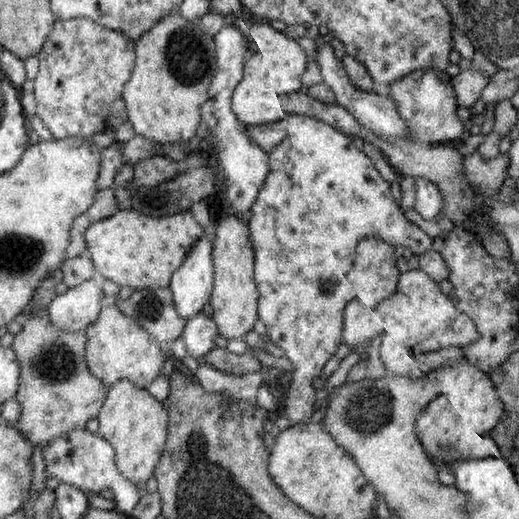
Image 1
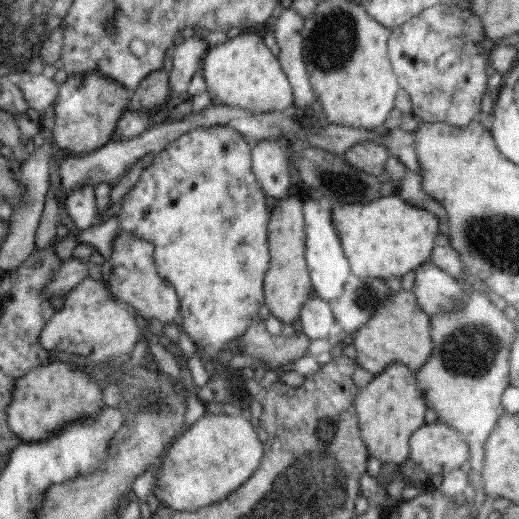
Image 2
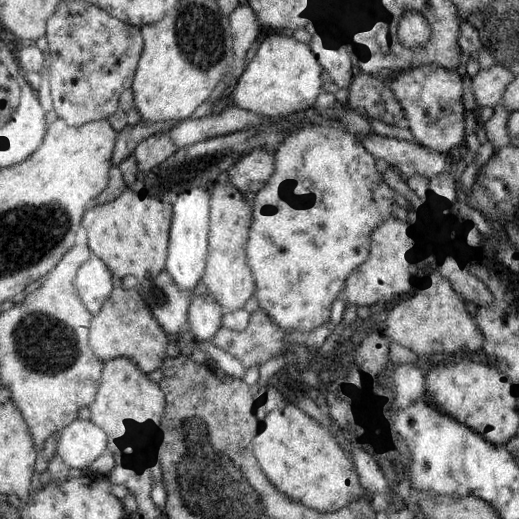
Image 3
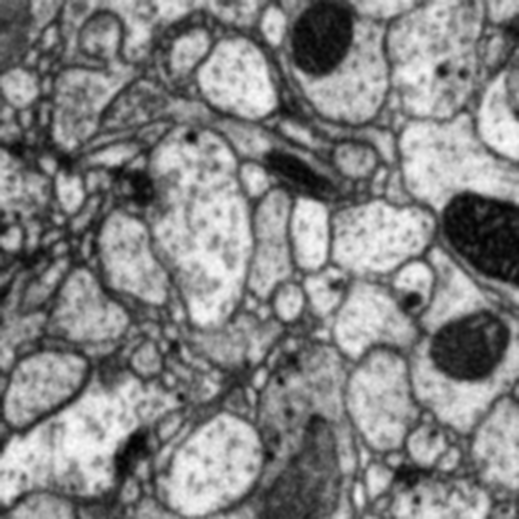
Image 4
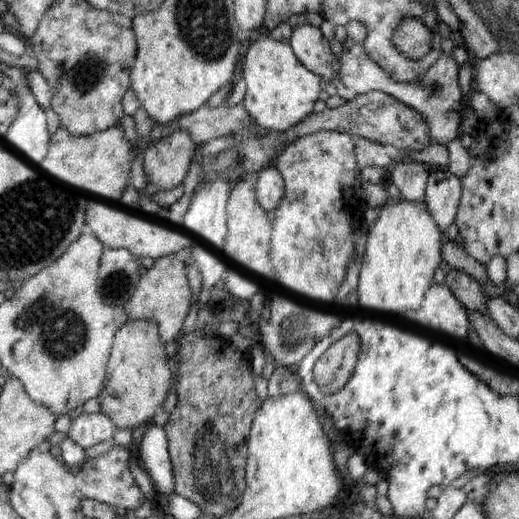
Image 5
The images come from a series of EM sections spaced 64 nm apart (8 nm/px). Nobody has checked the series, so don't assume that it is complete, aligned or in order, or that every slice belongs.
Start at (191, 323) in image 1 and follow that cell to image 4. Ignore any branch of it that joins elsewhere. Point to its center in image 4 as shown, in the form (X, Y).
(288, 304)

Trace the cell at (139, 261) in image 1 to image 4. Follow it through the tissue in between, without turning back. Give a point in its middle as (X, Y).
(371, 239)

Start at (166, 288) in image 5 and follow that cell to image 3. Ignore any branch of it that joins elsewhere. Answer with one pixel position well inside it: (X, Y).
(127, 328)

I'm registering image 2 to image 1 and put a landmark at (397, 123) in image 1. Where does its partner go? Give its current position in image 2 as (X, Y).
(114, 133)

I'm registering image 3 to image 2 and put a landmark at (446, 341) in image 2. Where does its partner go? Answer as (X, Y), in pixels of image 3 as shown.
(68, 337)

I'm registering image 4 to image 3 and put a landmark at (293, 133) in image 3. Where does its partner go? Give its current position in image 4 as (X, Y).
(229, 136)

